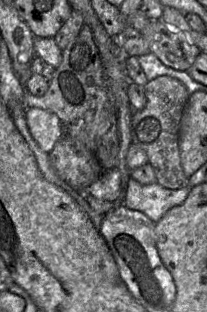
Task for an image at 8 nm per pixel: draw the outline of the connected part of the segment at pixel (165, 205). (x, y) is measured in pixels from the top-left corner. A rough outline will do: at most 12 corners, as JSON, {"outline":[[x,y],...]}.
{"outline":[[130,178],[119,202],[157,223],[191,187],[168,189]]}

